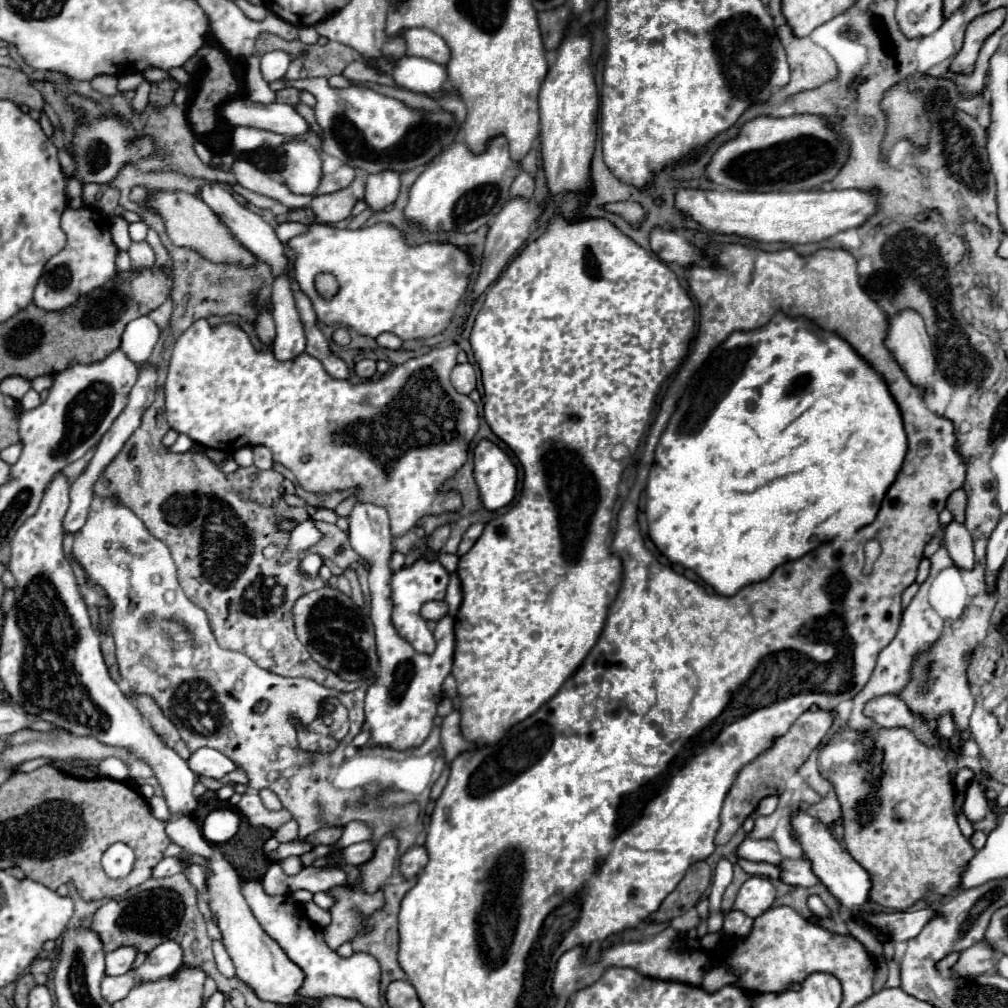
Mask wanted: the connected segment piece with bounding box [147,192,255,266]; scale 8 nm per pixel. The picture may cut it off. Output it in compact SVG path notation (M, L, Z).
M157 192L147 202L155 212L161 214L161 218L167 224L167 234L175 246L185 246L191 250L197 250L203 258L209 258L209 262L229 262L235 266L253 266L255 256L241 246L231 230L221 222L221 218L201 202L201 198L185 194L185 192Z

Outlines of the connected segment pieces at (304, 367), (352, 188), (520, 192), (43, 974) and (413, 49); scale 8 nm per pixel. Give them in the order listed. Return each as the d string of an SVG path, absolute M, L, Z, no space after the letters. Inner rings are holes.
M199 318L175 342L171 354L165 380L167 422L179 434L187 434L205 448L235 452L243 446L263 444L273 450L275 462L291 468L299 486L309 492L359 488L359 492L343 500L335 512L339 516L349 516L357 500L373 502L387 508L391 534L401 536L425 514L461 508L461 496L457 492L439 492L443 482L463 466L469 442L479 428L475 402L469 396L459 394L449 382L449 374L457 364L457 352L457 342L433 348L427 354L397 366L379 382L351 384L347 380L333 380L323 370L321 362L309 354L301 354L293 358L293 362L279 362L269 348L255 350L249 334L239 324L223 322L213 328L205 318ZM305 454L311 456L309 462L301 462L301 456Z
M357 176L355 182L343 190L337 190L333 194L313 196L311 210L315 214L315 220L321 224L335 224L349 218L353 204L361 200L363 194L365 194L365 182Z
M521 172L513 180L513 186L509 188L509 198L525 198L525 200L529 200L533 196L533 190L535 190L533 178L527 172Z
M37 958L37 960L33 960L33 964L29 968L29 974L35 978L35 984L45 984L49 972L51 972L51 960L49 958Z
M411 28L403 34L407 38L407 54L433 60L437 64L447 64L451 58L451 50L447 42L437 36L433 30Z

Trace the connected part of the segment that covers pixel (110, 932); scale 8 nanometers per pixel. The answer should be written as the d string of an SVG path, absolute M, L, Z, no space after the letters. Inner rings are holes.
M165 888L145 890L131 898L109 900L107 904L103 904L91 920L91 930L95 930L101 936L107 952L119 946L135 946L139 952L151 952L159 944L177 936L177 926L183 918L183 910L185 904L177 892Z

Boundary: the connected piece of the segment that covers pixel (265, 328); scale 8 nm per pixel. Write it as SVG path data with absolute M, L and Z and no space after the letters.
M261 312L259 318L257 318L257 332L259 332L259 338L265 342L265 344L271 344L273 338L275 338L275 324L273 324L273 318L271 318L271 312Z

